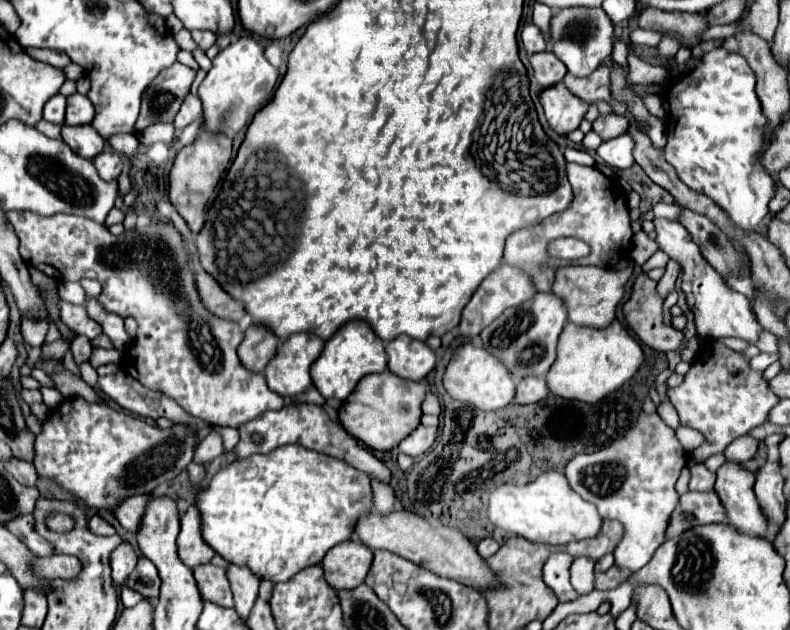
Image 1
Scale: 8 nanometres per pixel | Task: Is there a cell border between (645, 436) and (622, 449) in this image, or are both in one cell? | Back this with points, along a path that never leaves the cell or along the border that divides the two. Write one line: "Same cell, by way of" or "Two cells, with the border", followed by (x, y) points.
Same cell, by way of (634, 445)

